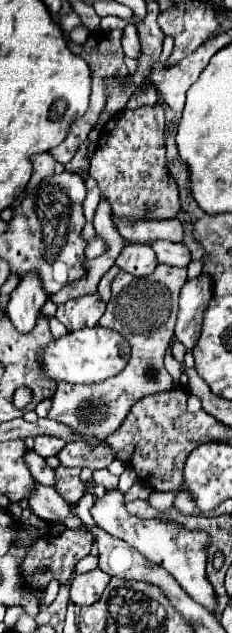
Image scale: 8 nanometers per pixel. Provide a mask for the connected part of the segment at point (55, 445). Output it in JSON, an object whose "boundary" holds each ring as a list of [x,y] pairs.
{"boundary":[[[35,436],[33,440],[35,440],[33,450],[35,450],[39,456],[43,456],[43,458],[57,454],[57,452],[65,446],[65,442],[63,442],[63,440],[53,438],[53,436]]]}

